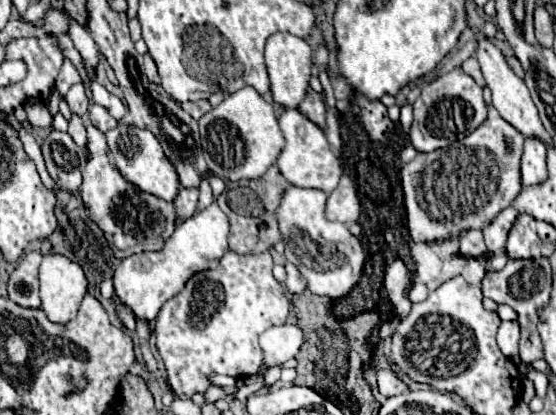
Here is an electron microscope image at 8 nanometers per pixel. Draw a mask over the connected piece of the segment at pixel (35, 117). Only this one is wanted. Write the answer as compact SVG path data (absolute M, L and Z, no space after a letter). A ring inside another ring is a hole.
M28 99L24 103L24 109L26 109L26 115L28 115L28 121L36 127L50 127L52 123L52 115L50 111L46 109L46 105L38 99Z

